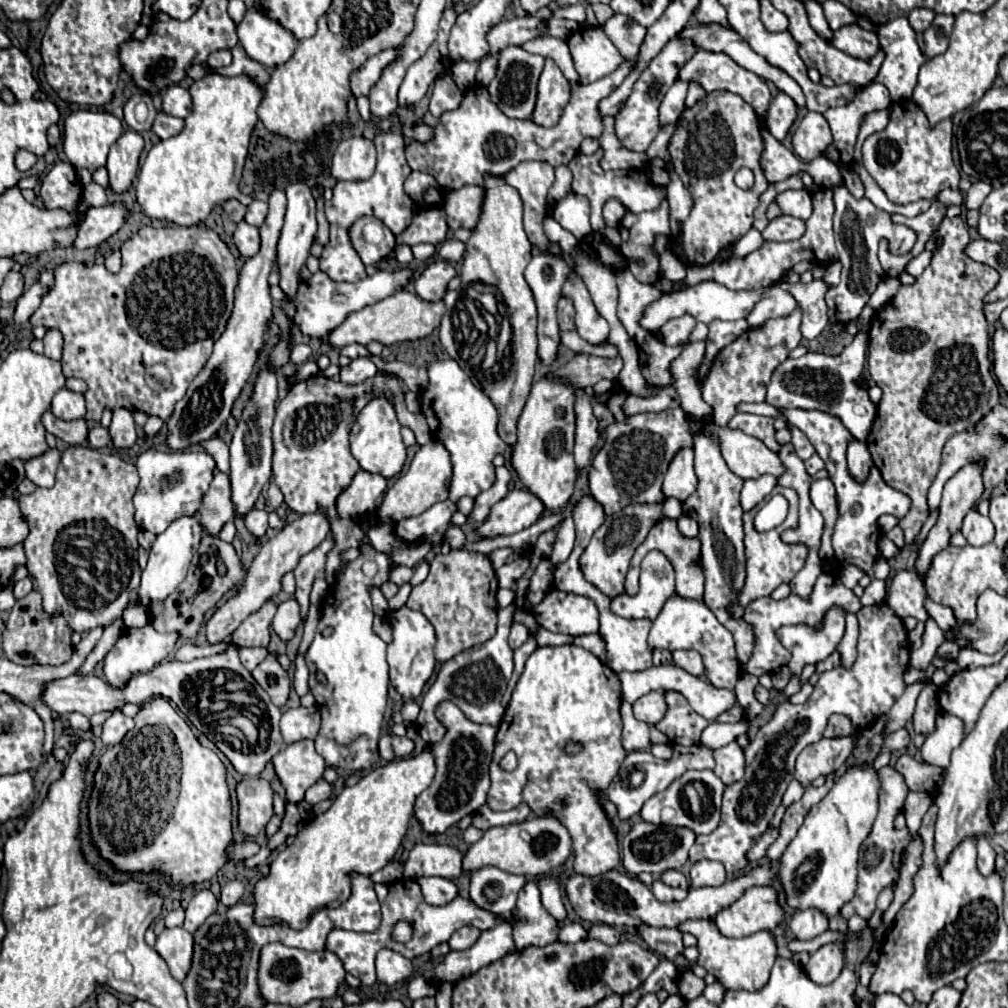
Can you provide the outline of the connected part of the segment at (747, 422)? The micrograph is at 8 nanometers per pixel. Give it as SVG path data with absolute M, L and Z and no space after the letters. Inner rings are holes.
M736 413L730 423L730 429L740 429L746 435L752 435L756 439L760 439L770 451L778 453L780 451L780 443L776 441L776 429L774 429L774 419L772 417L760 417L760 415L750 415L750 413Z

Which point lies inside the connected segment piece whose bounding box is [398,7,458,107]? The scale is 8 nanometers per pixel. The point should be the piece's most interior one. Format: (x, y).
(423, 73)

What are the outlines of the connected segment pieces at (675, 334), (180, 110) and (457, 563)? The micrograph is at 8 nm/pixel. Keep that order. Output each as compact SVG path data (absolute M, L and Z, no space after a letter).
M686 313L682 317L676 317L676 319L670 319L668 323L664 323L658 331L658 337L662 337L662 341L666 345L680 345L680 343L688 341L688 335L692 333L694 325L696 325L696 319Z
M170 85L166 89L166 93L162 95L162 111L172 115L172 117L186 117L192 111L192 99L188 89L180 87L180 85Z
M464 549L450 551L432 559L428 579L412 589L406 607L428 617L436 631L436 659L444 663L474 645L482 645L496 633L496 591L498 581L488 555Z

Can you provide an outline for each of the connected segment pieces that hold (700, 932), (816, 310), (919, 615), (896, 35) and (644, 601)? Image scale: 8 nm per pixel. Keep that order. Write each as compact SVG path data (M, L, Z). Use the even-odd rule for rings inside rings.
M686 921L680 925L680 931L688 931L698 939L698 965L702 965L708 973L712 973L726 989L746 989L756 991L760 989L768 977L770 969L778 957L776 939L770 931L758 931L754 935L742 937L742 939L730 939L724 937L718 927L712 921Z
M814 279L812 283L786 283L792 293L796 293L798 305L804 309L802 317L802 335L806 339L816 339L822 329L828 325L828 315L826 315L826 301L824 295L828 291L828 285L822 279Z
M898 569L890 579L890 593L886 601L902 619L912 615L918 621L928 621L928 613L920 603L920 595L924 595L924 583L920 581L920 575L908 569Z
M896 17L896 19L888 21L888 23L884 23L878 29L878 39L886 59L884 59L884 65L880 67L880 77L876 77L876 81L884 83L888 87L892 101L912 97L912 91L914 91L914 87L918 83L918 71L926 63L926 57L922 55L922 51L918 47L916 33L912 31L908 19L906 17Z
M650 551L640 569L640 591L628 599L626 593L612 599L612 611L626 619L654 621L670 595L676 593L674 567L660 551Z

